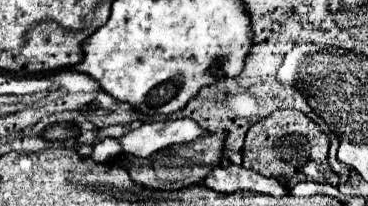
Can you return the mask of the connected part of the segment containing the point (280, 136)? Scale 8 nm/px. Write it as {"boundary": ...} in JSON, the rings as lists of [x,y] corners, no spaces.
{"boundary":[[[276,110],[268,118],[258,120],[250,126],[242,150],[242,166],[262,176],[276,178],[282,186],[286,186],[286,190],[290,190],[298,182],[336,186],[340,180],[328,164],[328,144],[328,136],[320,130],[320,126],[300,110]]]}

